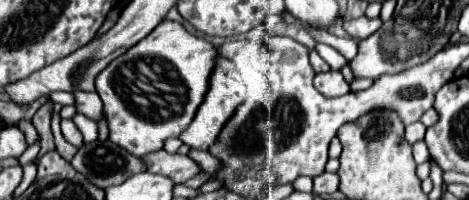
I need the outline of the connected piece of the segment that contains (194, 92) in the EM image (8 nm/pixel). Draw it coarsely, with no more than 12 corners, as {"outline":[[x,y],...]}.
{"outline":[[164,20],[96,78],[110,140],[180,136],[218,50]]}

